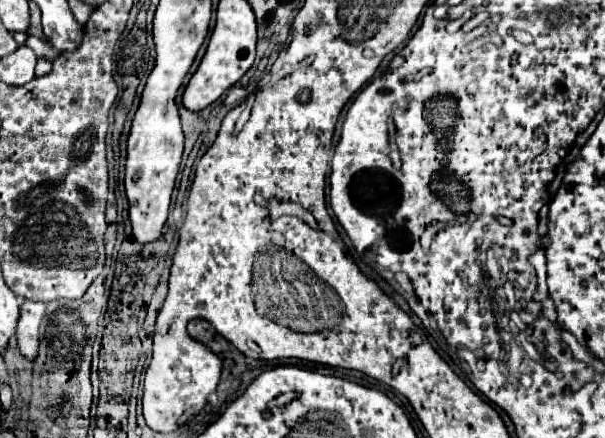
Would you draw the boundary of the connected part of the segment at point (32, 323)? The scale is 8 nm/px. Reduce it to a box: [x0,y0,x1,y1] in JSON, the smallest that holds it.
[18,300,44,360]

